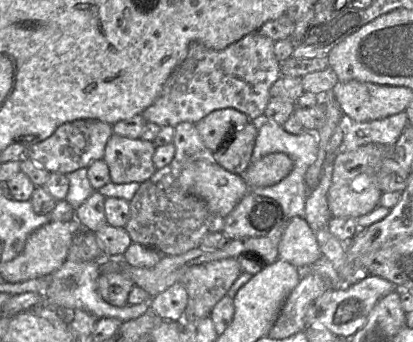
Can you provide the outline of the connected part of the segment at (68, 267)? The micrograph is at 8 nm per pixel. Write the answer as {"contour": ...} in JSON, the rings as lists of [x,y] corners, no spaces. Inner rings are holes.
{"contour":[[[104,256],[96,261],[72,262],[65,261],[61,267],[49,276],[50,282],[44,293],[45,304],[53,308],[72,308],[85,310],[97,318],[117,318],[122,322],[136,319],[148,312],[150,301],[141,304],[117,307],[104,301],[97,291],[97,279],[99,277],[99,265],[106,263],[111,258]]]}

